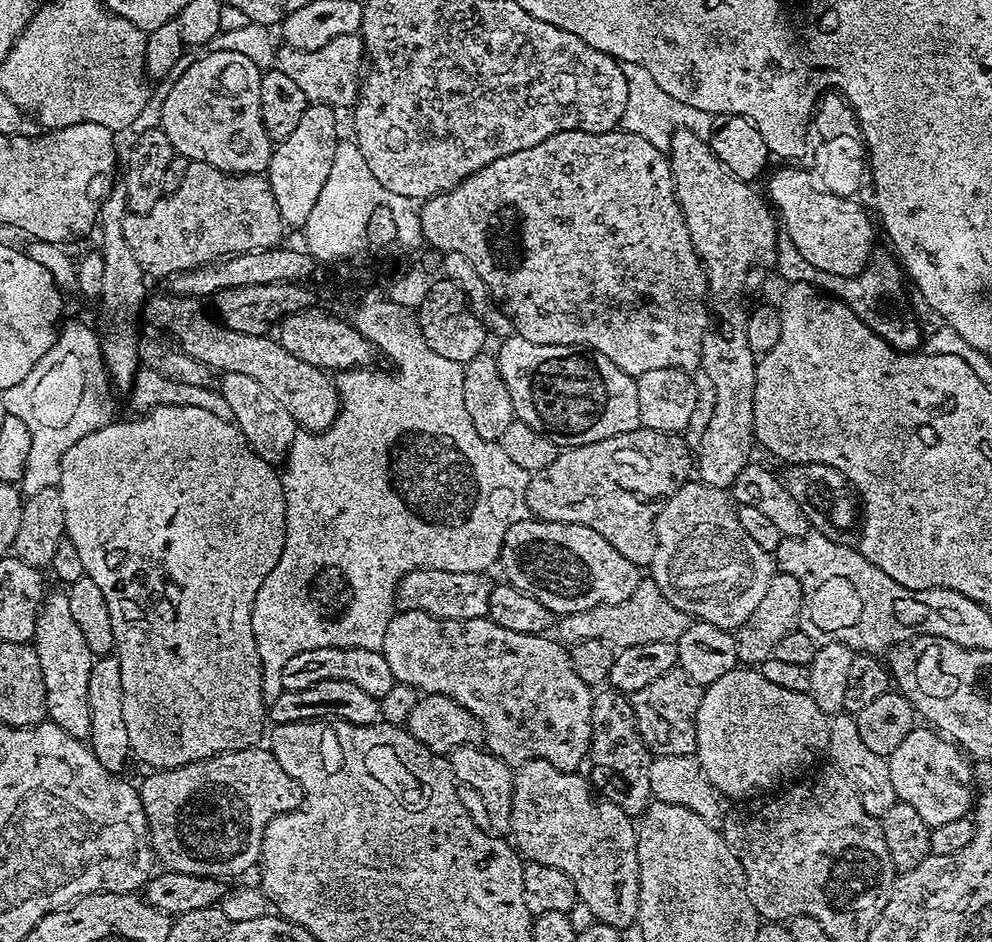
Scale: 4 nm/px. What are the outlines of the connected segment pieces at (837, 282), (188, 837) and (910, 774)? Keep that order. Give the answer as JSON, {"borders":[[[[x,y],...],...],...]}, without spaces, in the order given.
{"borders":[[[[781,231],[776,238],[776,267],[775,275],[780,275],[784,282],[797,284],[806,282],[828,295],[836,297],[837,300],[847,304],[854,314],[878,338],[882,338],[890,345],[895,352],[916,352],[922,344],[922,331],[920,324],[916,320],[908,320],[908,304],[904,301],[904,284],[906,276],[898,263],[897,257],[891,251],[873,255],[869,265],[864,271],[856,276],[839,276],[838,274],[826,274],[826,270],[818,270],[818,266],[810,266],[802,254],[798,254],[798,246],[790,238],[790,234]]],[[[263,747],[243,748],[241,752],[226,752],[223,756],[211,756],[209,760],[197,760],[184,768],[152,770],[138,789],[148,814],[148,827],[155,859],[164,863],[170,872],[191,876],[229,878],[240,876],[261,863],[264,854],[263,834],[275,816],[297,811],[305,803],[306,792],[299,782],[290,776],[271,750]]],[[[916,726],[910,734],[906,734],[906,738],[902,738],[898,750],[894,750],[887,761],[890,782],[894,782],[899,803],[914,806],[914,810],[918,810],[920,817],[930,826],[944,822],[944,816],[952,816],[952,812],[944,812],[944,808],[948,808],[948,804],[944,804],[944,772],[952,772],[952,788],[960,792],[960,788],[964,788],[960,780],[964,780],[964,768],[969,764],[957,745],[931,727]]]]}

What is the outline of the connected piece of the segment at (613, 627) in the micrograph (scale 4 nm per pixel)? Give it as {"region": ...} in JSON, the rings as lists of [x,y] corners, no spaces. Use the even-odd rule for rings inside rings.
{"region":[[[650,578],[641,579],[640,585],[626,598],[626,602],[594,606],[590,610],[571,612],[559,621],[559,639],[571,646],[579,640],[602,640],[617,649],[638,646],[646,642],[677,641],[688,629],[690,618],[665,598],[662,590]]]}

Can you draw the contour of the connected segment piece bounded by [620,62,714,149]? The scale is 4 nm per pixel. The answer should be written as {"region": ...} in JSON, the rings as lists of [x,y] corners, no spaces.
{"region":[[[623,62],[626,84],[628,86],[628,98],[626,100],[626,114],[620,120],[620,128],[626,132],[633,132],[648,142],[662,149],[667,149],[672,143],[672,136],[680,128],[690,130],[690,134],[698,134],[698,138],[711,141],[714,131],[713,113],[706,110],[698,110],[695,106],[686,106],[686,102],[678,102],[678,98],[666,94],[650,70],[642,66],[634,66],[634,62]]]}

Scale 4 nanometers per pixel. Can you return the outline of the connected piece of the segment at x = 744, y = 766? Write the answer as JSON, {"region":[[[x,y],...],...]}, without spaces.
{"region":[[[731,668],[703,693],[696,719],[695,757],[725,797],[752,798],[755,792],[771,793],[795,781],[799,772],[827,749],[830,720],[809,693],[782,690],[782,686],[766,682],[759,670]]]}

